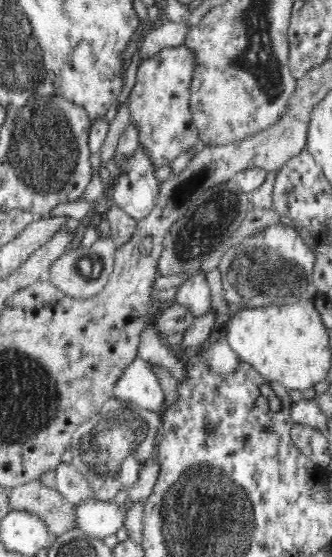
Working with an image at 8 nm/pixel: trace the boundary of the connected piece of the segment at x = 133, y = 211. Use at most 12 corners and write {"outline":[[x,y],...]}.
{"outline":[[142,147],[119,159],[112,203],[133,219],[154,209],[160,183]]}

